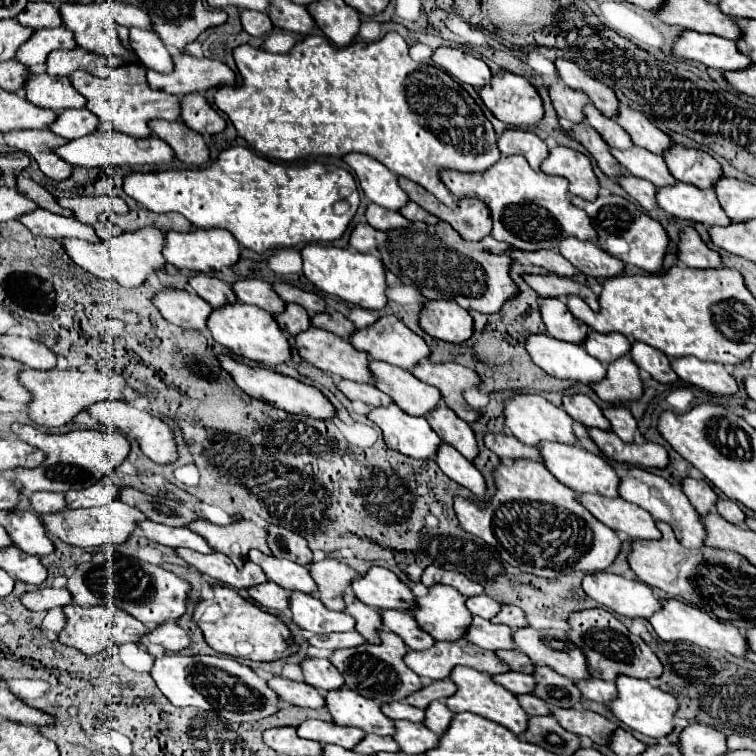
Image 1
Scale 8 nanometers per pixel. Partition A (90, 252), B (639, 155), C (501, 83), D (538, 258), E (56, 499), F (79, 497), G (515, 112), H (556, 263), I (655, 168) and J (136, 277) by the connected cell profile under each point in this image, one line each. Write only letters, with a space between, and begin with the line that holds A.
A J
B I
C G
D H
E
F

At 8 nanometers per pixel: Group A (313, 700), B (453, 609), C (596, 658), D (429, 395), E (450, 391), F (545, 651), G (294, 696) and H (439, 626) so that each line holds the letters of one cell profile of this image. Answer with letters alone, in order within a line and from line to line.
A G
B H
C
D
E
F

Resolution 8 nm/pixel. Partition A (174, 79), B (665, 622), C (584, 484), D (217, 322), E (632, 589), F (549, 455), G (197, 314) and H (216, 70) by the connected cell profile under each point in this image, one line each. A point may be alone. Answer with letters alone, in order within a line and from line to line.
A H
B
C F
D
E
G

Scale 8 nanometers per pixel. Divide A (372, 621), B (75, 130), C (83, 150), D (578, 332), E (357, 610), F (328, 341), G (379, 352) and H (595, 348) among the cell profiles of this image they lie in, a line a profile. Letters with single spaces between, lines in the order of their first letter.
A E
B
C
D
F
G
H

